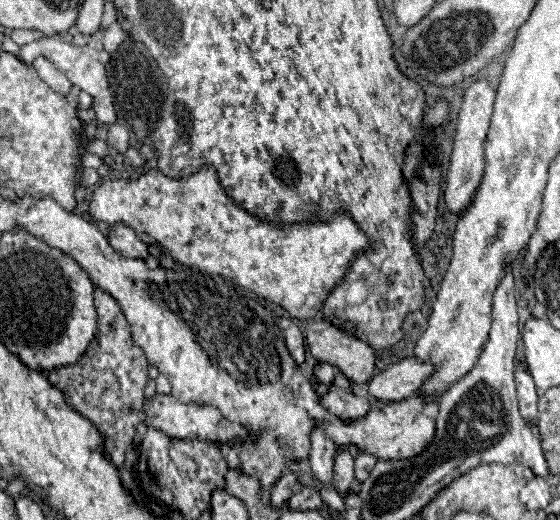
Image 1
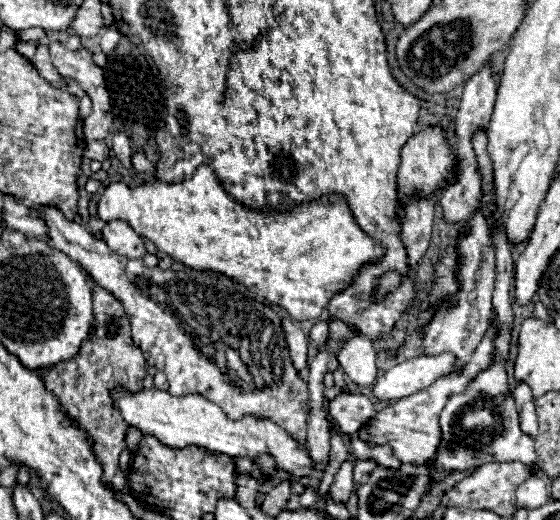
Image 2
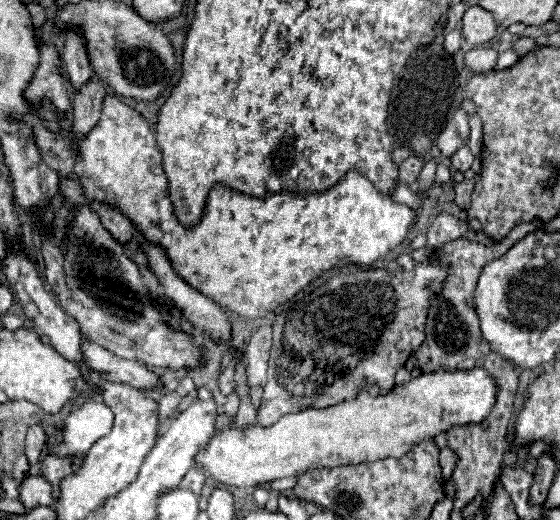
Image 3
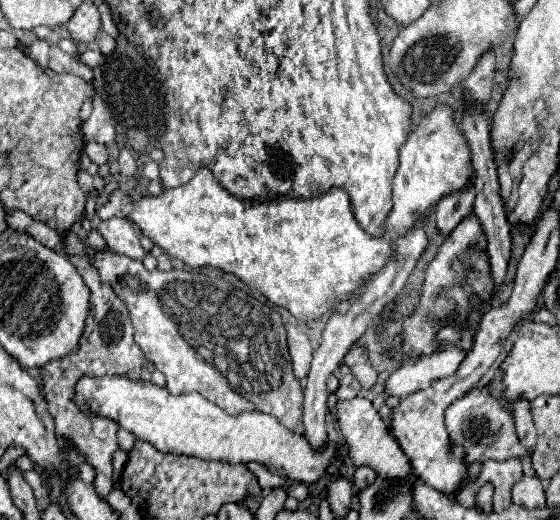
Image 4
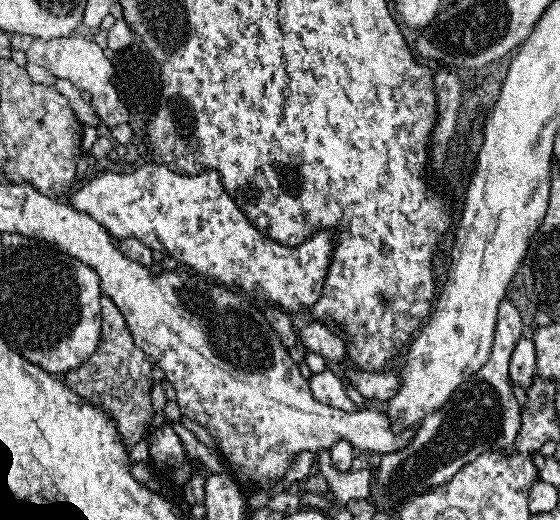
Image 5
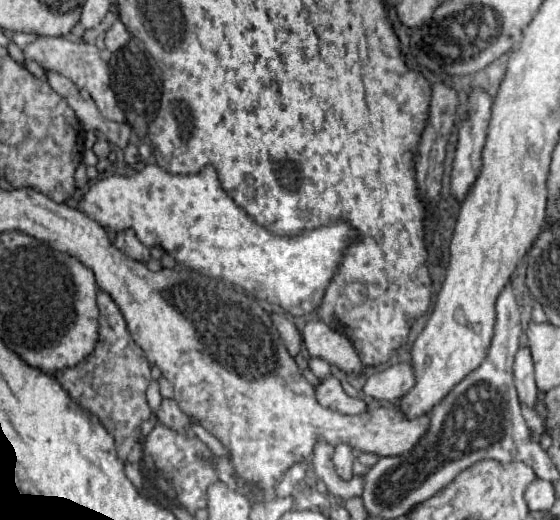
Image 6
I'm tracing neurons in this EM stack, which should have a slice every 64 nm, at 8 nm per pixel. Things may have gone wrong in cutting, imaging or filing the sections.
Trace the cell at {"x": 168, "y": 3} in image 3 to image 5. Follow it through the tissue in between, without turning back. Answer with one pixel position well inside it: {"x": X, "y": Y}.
{"x": 418, "y": 2}

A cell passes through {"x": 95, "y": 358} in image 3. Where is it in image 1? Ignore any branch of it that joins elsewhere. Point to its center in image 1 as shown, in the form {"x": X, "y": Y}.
{"x": 404, "y": 380}

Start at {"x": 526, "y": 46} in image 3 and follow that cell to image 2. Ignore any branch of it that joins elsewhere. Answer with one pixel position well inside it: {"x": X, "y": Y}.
{"x": 42, "y": 62}

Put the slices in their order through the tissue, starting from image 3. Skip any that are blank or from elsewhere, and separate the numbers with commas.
3, 4, 2, 1, 6, 5

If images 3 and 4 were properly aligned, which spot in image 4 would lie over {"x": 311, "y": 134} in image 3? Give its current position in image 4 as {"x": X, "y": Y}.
{"x": 248, "y": 134}

